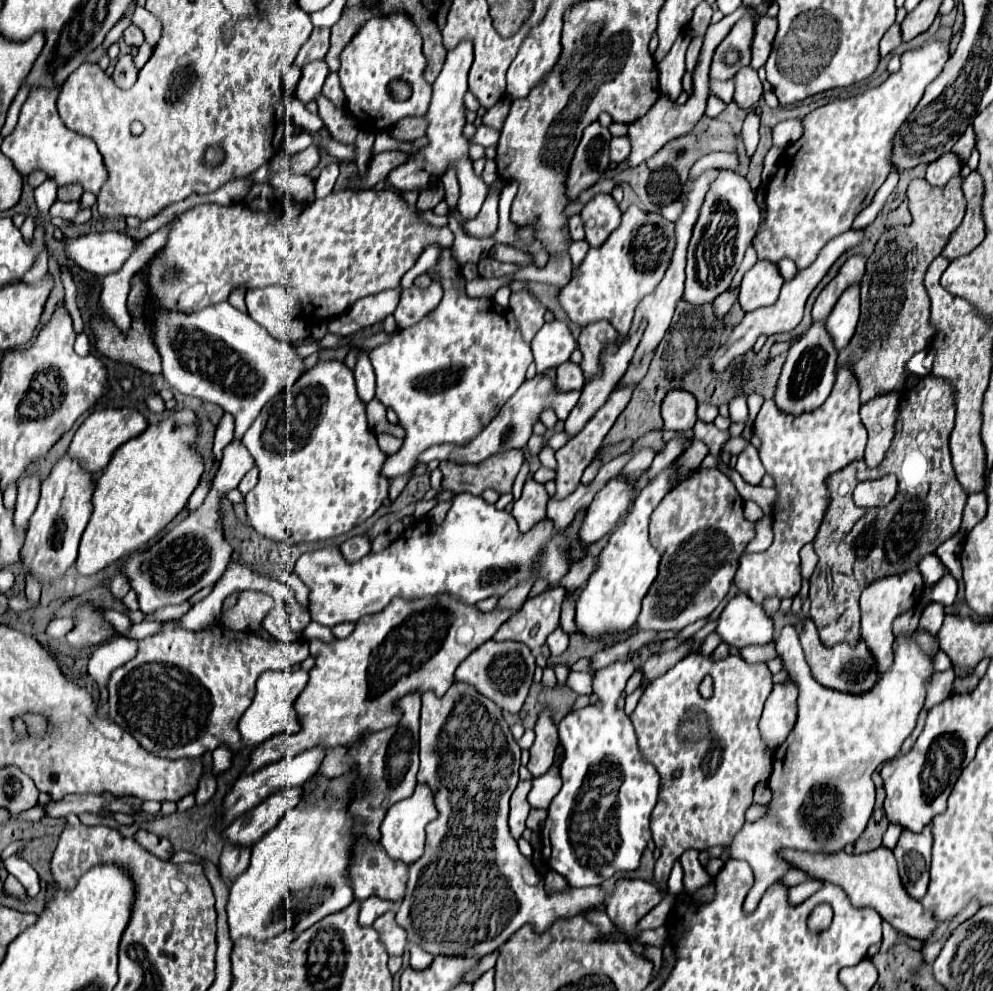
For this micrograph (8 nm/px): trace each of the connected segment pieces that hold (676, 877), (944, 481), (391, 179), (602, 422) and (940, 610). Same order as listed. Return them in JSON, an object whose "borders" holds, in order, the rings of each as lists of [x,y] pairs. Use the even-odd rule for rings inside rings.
{"borders":[[[[677,860],[671,870],[671,894],[681,894],[683,892],[683,868],[681,862]]],[[[937,376],[919,378],[913,390],[907,390],[901,396],[901,414],[899,426],[901,432],[895,434],[891,448],[887,450],[883,462],[877,468],[867,468],[863,460],[857,460],[837,474],[829,476],[829,510],[825,510],[825,518],[817,530],[817,538],[813,540],[815,552],[819,556],[819,564],[809,580],[809,600],[811,600],[811,618],[819,630],[819,638],[825,646],[835,646],[847,642],[855,646],[859,636],[859,596],[869,586],[869,582],[893,574],[903,574],[919,564],[919,560],[927,554],[933,554],[947,538],[955,536],[961,526],[961,512],[967,500],[965,490],[955,478],[955,470],[951,466],[951,450],[949,450],[949,434],[953,430],[955,418],[955,402],[953,402],[951,384]],[[887,474],[895,474],[899,480],[897,496],[881,508],[857,508],[853,502],[853,490],[861,480],[875,480]]],[[[463,40],[453,50],[447,52],[445,66],[443,66],[441,74],[437,76],[437,80],[433,82],[433,96],[431,96],[429,110],[425,114],[425,118],[429,122],[427,134],[425,134],[429,138],[429,144],[423,146],[421,150],[417,150],[415,154],[409,154],[407,162],[393,168],[391,174],[387,176],[387,182],[395,190],[401,190],[401,192],[425,190],[431,182],[441,180],[449,168],[455,168],[459,186],[461,186],[461,200],[459,200],[457,208],[461,210],[463,218],[475,216],[487,196],[487,184],[481,178],[477,178],[473,172],[473,160],[469,158],[469,138],[463,136],[463,128],[467,124],[467,118],[465,118],[467,106],[465,106],[463,98],[467,94],[467,74],[469,74],[471,62],[473,62],[471,40]]],[[[623,386],[623,388],[615,390],[615,392],[611,392],[609,400],[607,400],[607,402],[599,408],[599,412],[587,422],[587,426],[585,426],[575,438],[571,438],[561,450],[555,452],[555,458],[557,458],[557,478],[555,478],[555,486],[557,486],[557,490],[555,490],[553,500],[561,500],[561,498],[569,496],[569,494],[577,488],[577,484],[581,482],[581,474],[583,474],[583,470],[585,470],[587,464],[593,460],[593,456],[595,456],[595,452],[599,450],[603,438],[607,436],[607,432],[609,432],[611,426],[615,424],[617,416],[619,416],[619,414],[623,412],[623,408],[627,406],[633,388],[635,388],[635,386]]],[[[933,602],[933,604],[929,604],[929,606],[925,608],[925,612],[921,614],[921,624],[919,624],[919,628],[925,628],[925,630],[929,630],[931,634],[937,634],[939,628],[941,628],[943,616],[945,616],[945,606]]]]}

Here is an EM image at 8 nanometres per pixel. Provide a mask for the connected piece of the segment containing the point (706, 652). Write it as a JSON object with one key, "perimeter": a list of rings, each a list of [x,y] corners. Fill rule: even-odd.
{"perimeter":[[[716,632],[709,634],[700,648],[700,654],[703,656],[710,656],[715,648],[722,642],[721,638]]]}

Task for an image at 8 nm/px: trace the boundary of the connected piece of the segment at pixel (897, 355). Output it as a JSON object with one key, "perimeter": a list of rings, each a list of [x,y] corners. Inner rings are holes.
{"perimeter":[[[961,176],[947,186],[935,188],[925,178],[915,178],[909,184],[907,198],[913,222],[887,230],[875,252],[867,258],[867,272],[861,280],[861,318],[849,346],[839,352],[837,368],[849,368],[861,386],[861,402],[869,402],[893,390],[901,390],[907,382],[905,364],[913,354],[923,350],[931,336],[929,296],[923,286],[923,276],[929,264],[941,254],[949,234],[957,228],[965,214],[965,198],[961,192]]]}

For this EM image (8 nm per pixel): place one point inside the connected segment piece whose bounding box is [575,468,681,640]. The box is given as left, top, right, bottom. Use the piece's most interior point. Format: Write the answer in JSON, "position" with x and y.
{"position":[610,603]}

